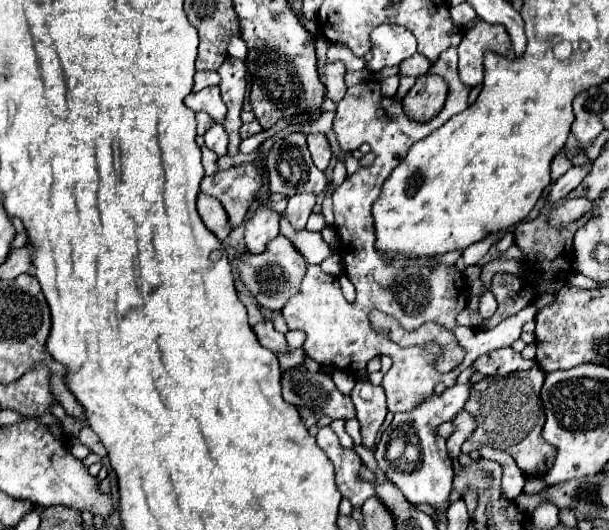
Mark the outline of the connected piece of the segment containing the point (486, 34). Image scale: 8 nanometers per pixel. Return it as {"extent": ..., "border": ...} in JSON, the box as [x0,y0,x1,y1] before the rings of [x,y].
{"extent":[458,22,512,86],"border":[[[478,22],[474,28],[470,28],[460,46],[458,46],[458,56],[460,56],[460,80],[466,86],[478,86],[482,84],[482,62],[486,52],[496,52],[500,56],[510,58],[512,56],[512,44],[508,40],[508,34],[504,28],[498,24],[484,24]]]}

